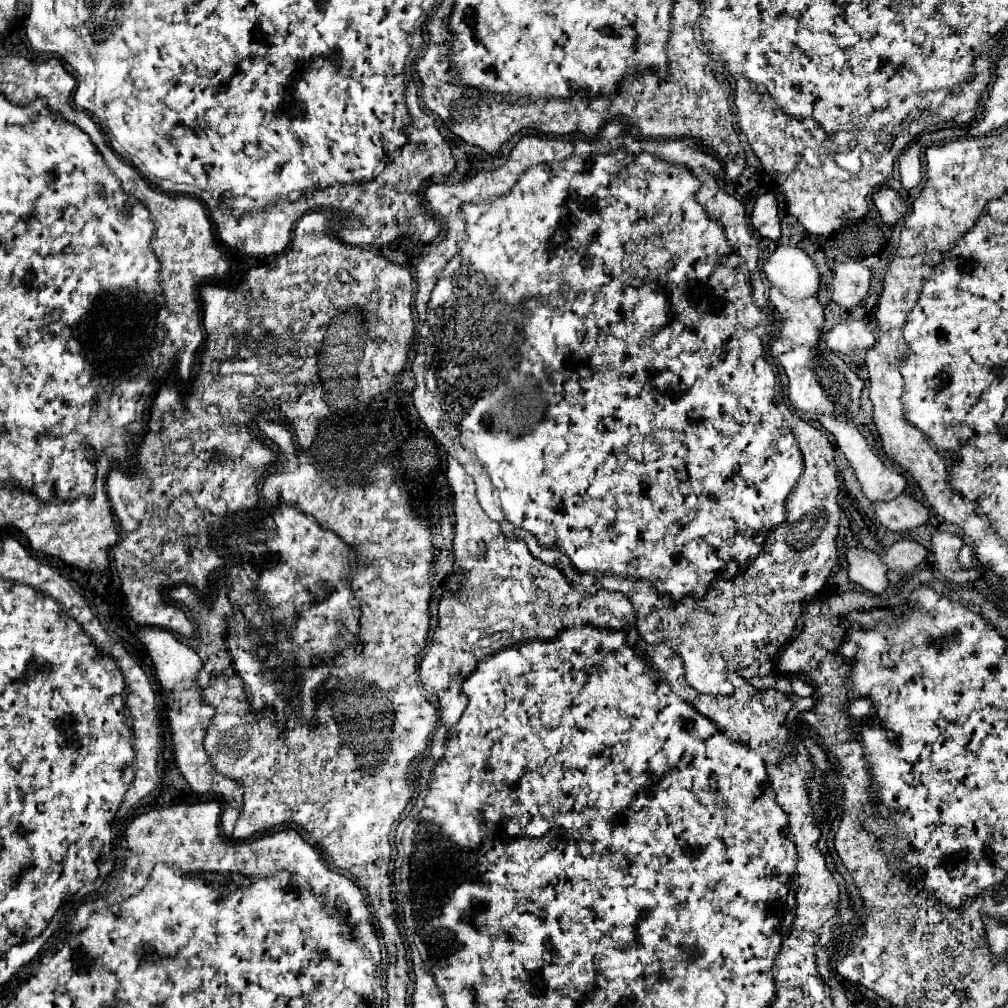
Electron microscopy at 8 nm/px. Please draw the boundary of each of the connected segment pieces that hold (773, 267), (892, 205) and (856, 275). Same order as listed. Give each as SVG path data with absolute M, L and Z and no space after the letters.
M778 246L762 270L768 282L790 298L808 298L818 290L818 270L812 258L796 246Z
M888 186L878 188L874 192L872 200L874 200L874 204L876 204L876 208L878 208L880 216L882 216L882 222L888 224L888 226L894 226L908 212L908 206L906 206L904 198L896 190L892 190Z
M848 260L834 270L832 300L844 308L854 308L868 292L870 270L860 260Z

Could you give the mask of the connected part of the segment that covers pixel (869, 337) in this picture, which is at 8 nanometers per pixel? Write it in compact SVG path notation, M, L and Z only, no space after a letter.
M846 318L826 332L826 346L838 354L852 354L856 350L870 348L874 344L874 332L870 322L862 318Z

